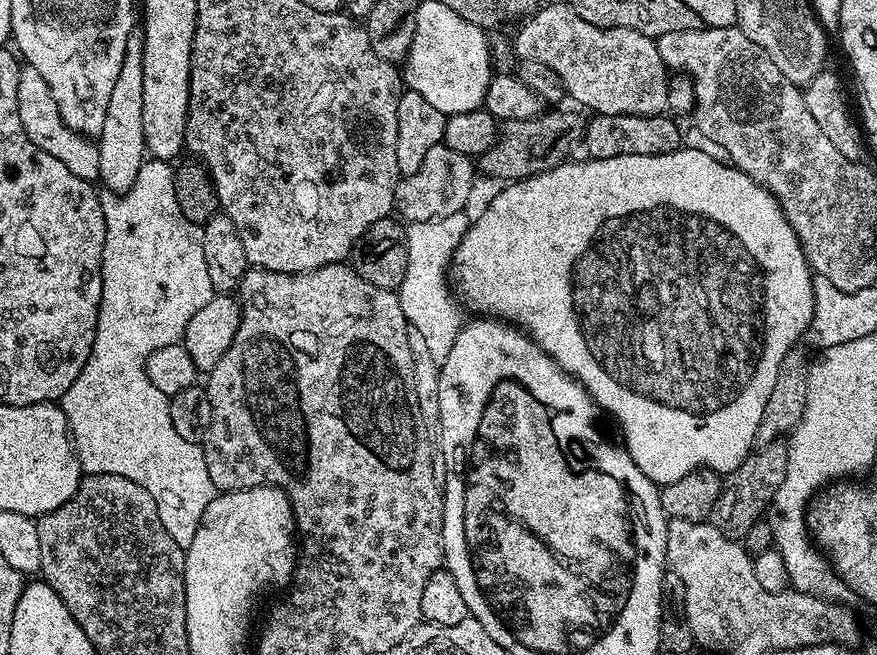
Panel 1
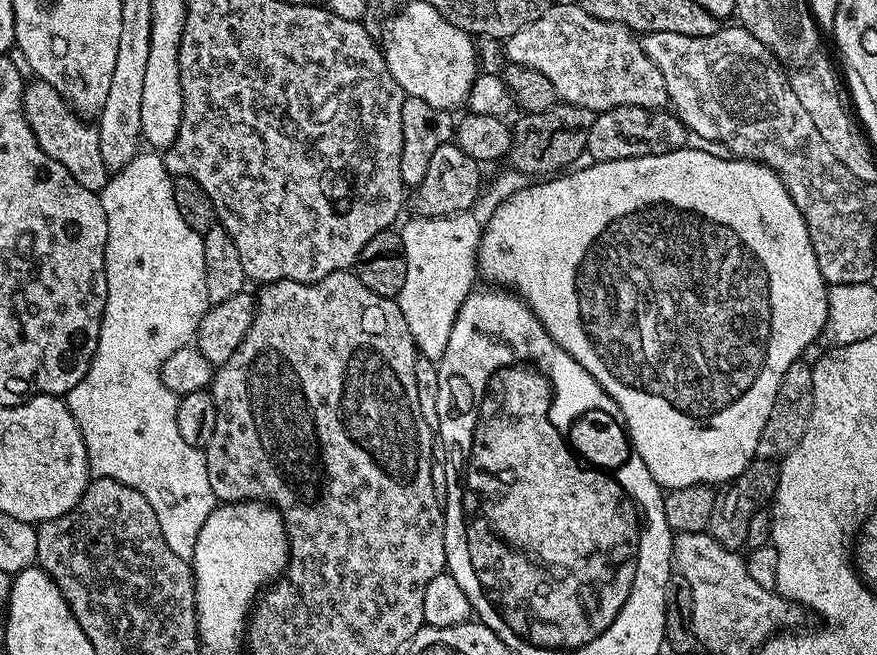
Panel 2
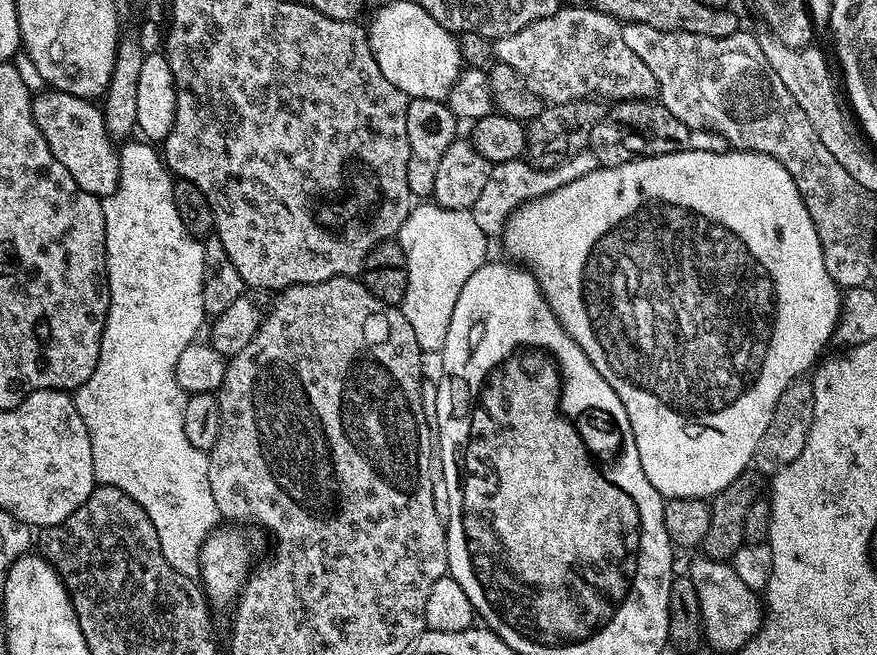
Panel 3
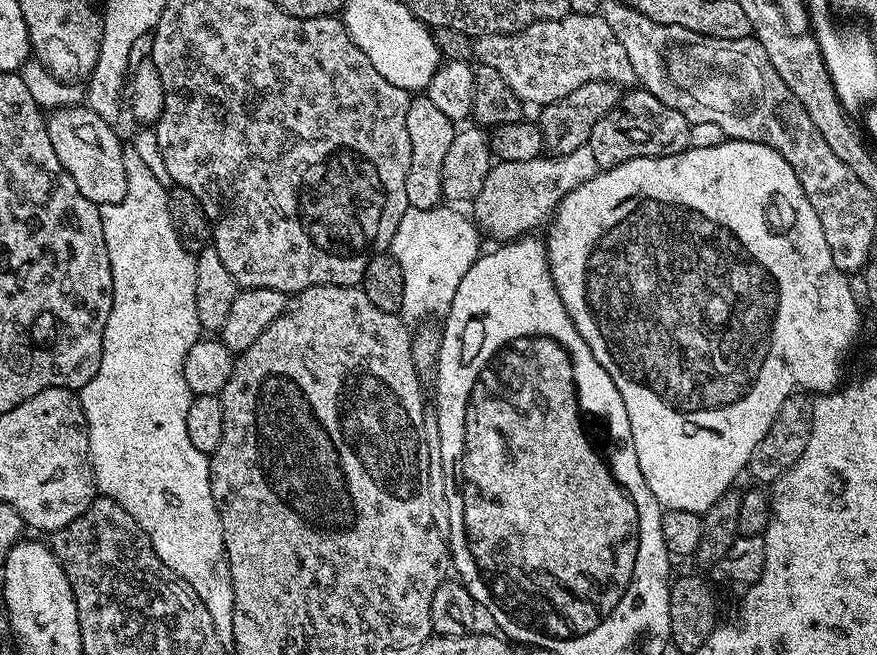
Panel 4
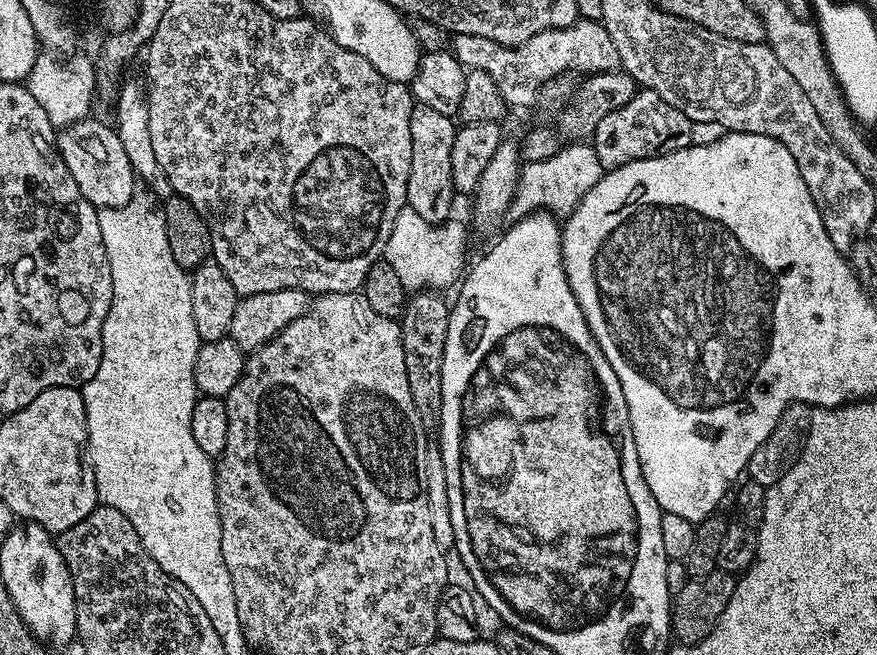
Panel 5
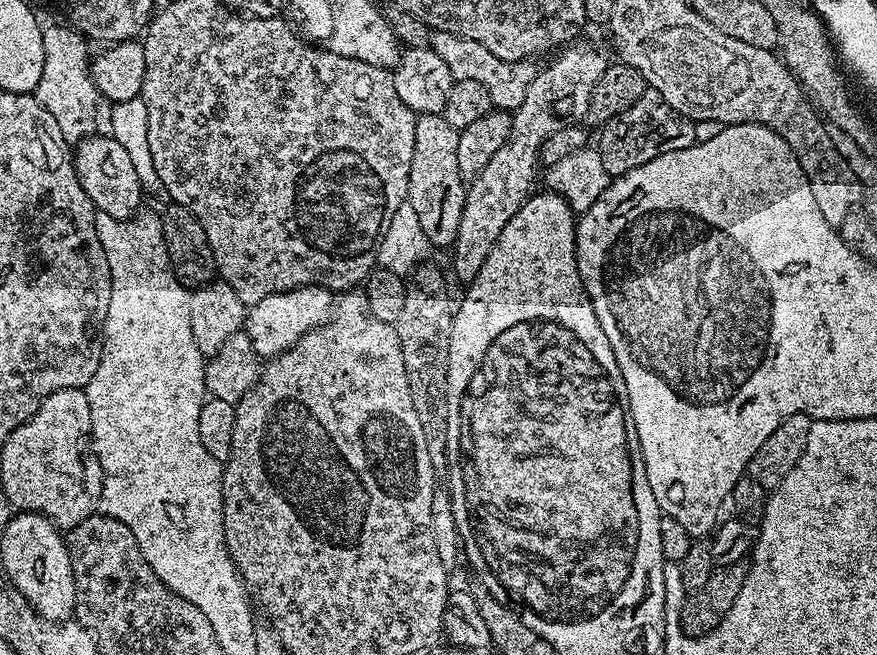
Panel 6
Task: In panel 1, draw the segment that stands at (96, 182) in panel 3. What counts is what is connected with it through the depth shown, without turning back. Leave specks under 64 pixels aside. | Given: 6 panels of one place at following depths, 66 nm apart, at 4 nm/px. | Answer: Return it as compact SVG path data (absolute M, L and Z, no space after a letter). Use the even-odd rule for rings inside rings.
M25 63L18 74L18 118L22 118L22 130L26 130L26 138L38 146L38 150L46 150L70 170L70 174L78 174L78 178L89 182L99 181L98 147L91 139L80 136L58 114L58 104L50 94L50 86L46 86L46 78L34 70L34 66Z

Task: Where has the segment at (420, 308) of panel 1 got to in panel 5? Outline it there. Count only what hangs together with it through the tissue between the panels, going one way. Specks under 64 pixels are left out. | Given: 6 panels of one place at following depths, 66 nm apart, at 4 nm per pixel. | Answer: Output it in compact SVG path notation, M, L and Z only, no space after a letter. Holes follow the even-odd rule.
M406 206L398 214L398 218L394 218L394 230L390 230L382 258L387 264L394 266L394 274L402 278L402 286L409 293L445 290L444 288L450 287L452 283L455 285L461 279L466 268L464 259L468 256L470 232L465 225L464 228L456 218L442 224L431 224Z

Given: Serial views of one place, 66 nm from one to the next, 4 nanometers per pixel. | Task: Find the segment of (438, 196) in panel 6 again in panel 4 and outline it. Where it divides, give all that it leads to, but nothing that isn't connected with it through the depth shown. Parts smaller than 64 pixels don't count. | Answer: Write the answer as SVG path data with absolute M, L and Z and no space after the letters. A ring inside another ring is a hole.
M416 94L408 102L406 130L410 133L410 170L406 174L408 206L418 210L441 207L444 200L442 162L446 162L450 142L454 142L458 131L457 125L434 106L427 94Z

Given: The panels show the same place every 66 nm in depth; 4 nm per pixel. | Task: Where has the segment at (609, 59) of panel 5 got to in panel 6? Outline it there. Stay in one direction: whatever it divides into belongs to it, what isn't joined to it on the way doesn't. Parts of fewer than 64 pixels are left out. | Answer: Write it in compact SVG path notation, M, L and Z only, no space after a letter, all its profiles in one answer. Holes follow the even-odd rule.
M433 31L430 47L437 52L442 62L450 70L453 81L473 80L486 86L486 94L490 94L492 107L496 110L515 110L522 106L526 98L526 90L530 90L530 82L534 82L538 68L532 65L531 59L503 60L498 54L490 54L482 42L474 42L470 38L462 38L458 34Z

